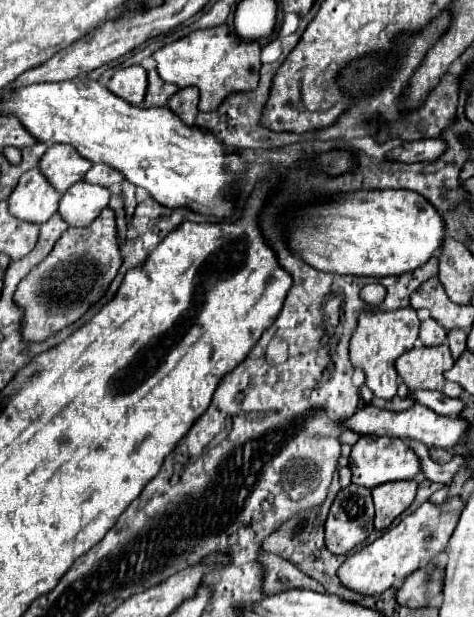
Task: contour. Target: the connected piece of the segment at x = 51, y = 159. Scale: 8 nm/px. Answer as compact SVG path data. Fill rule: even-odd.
M53 144L47 148L39 160L41 174L57 192L67 192L75 182L85 178L85 172L91 168L91 162L81 158L73 146Z

